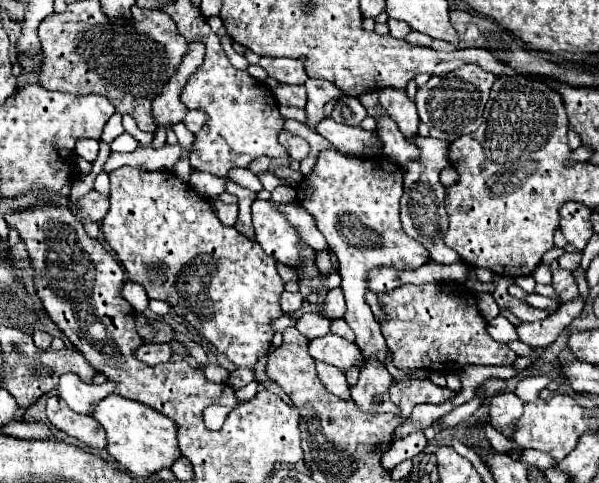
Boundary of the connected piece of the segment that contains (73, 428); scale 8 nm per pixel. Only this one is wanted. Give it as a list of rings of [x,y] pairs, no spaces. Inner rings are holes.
[[[59,397],[47,399],[47,417],[55,429],[65,431],[67,435],[73,435],[85,445],[99,447],[99,449],[105,447],[103,427],[99,427],[99,423],[93,417],[79,415],[73,409],[69,409],[67,403],[63,403],[63,399]]]

